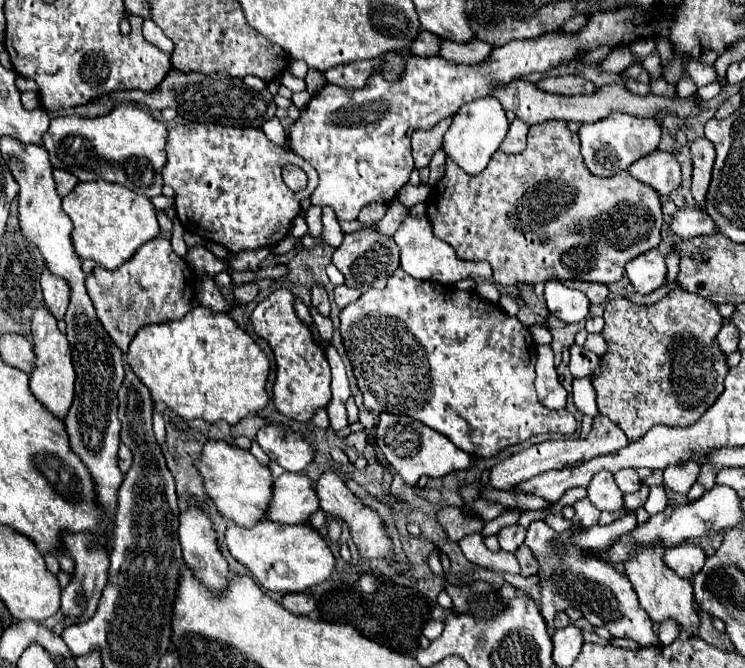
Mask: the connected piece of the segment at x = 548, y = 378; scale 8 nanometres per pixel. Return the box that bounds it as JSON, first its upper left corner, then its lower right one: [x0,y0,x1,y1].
[535,345,567,409]

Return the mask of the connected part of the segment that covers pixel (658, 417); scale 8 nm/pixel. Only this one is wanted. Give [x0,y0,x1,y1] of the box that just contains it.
[591,289,729,441]

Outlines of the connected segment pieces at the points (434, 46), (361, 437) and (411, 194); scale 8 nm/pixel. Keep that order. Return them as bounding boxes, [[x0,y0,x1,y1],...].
[[409,31,439,57],[345,431,367,451],[397,183,431,207]]

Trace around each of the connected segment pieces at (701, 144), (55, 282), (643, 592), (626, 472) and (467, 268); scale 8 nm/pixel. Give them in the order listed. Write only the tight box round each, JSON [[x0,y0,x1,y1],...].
[[691,137,715,207],[41,269,71,319],[623,545,699,635],[615,469,641,493],[393,213,493,283]]

